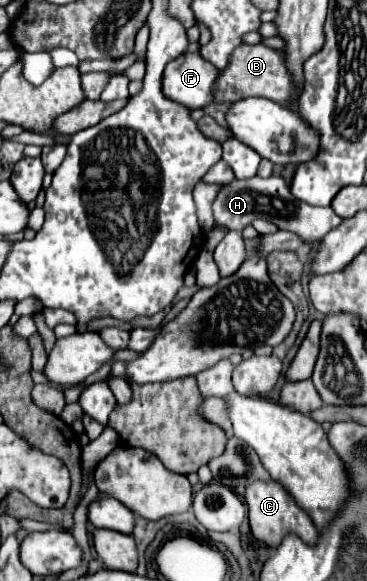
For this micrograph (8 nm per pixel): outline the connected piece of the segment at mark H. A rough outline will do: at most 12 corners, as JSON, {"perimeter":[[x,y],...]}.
{"perimeter":[[285,178],[233,180],[213,202],[215,222],[255,218],[315,246],[341,218],[291,194]]}

